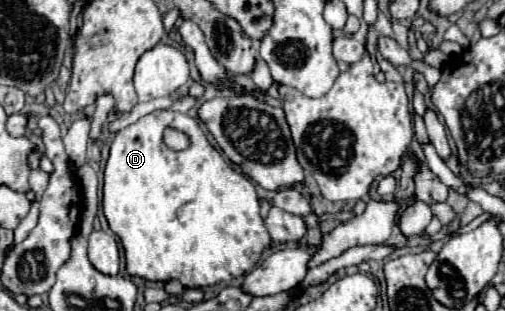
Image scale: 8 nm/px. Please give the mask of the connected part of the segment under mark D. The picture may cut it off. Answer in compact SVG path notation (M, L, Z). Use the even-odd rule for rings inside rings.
M171 109L153 111L115 133L103 177L103 213L111 231L119 235L123 243L127 273L149 281L179 279L185 287L209 287L231 281L249 273L261 253L271 245L251 181L237 173L207 141L197 119ZM167 127L183 131L191 145L183 151L169 149L163 141L163 131Z

